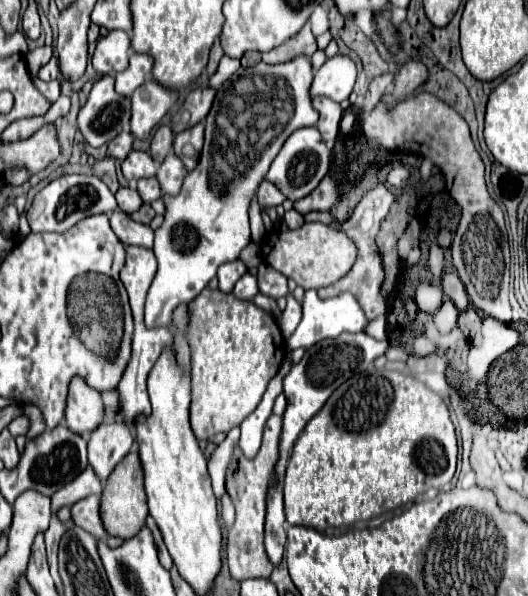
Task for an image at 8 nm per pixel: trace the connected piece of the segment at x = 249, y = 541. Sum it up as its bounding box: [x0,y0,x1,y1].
[225,414,281,580]

